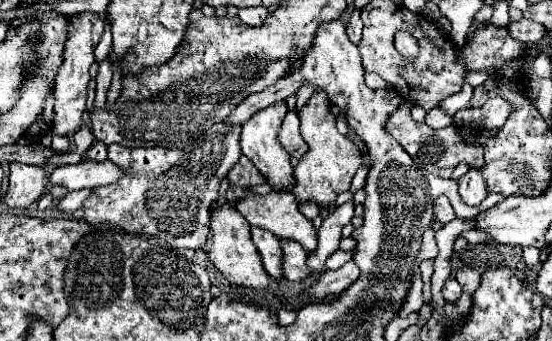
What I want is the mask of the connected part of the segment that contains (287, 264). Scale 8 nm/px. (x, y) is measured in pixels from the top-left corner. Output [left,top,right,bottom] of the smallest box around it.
[282,239,312,281]

